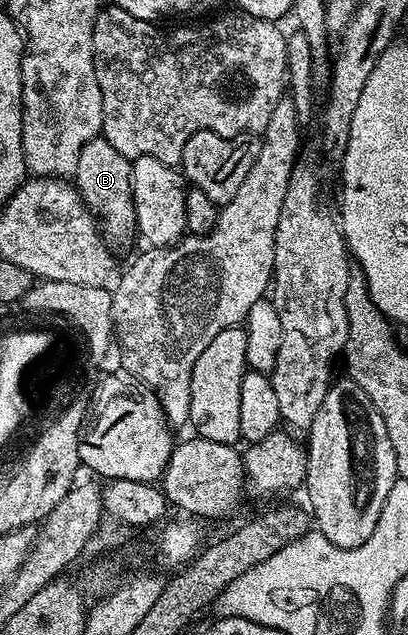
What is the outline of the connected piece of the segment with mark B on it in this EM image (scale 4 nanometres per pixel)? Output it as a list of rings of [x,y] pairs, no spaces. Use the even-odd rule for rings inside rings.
[[[98,136],[83,144],[83,152],[79,152],[79,164],[72,177],[87,208],[103,223],[106,239],[134,237],[137,221],[131,192],[130,159],[115,152],[115,148],[111,148],[111,144],[104,136]]]

